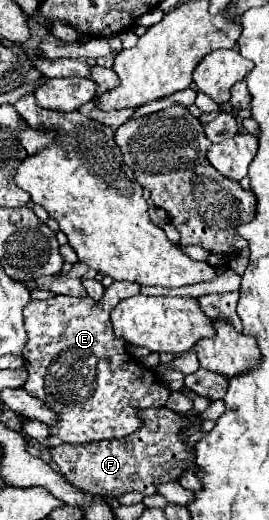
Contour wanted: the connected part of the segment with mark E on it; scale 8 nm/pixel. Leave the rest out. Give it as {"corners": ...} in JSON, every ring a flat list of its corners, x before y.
{"corners":[[113,282,97,304,89,298,53,296,25,306,29,378,23,388,57,414,57,424,49,428,51,436,63,442,123,438,141,424,137,408,161,408,167,404,169,390,153,370,127,356,125,342,115,338,109,320,113,308,123,298,139,294,139,290,139,284]]}

